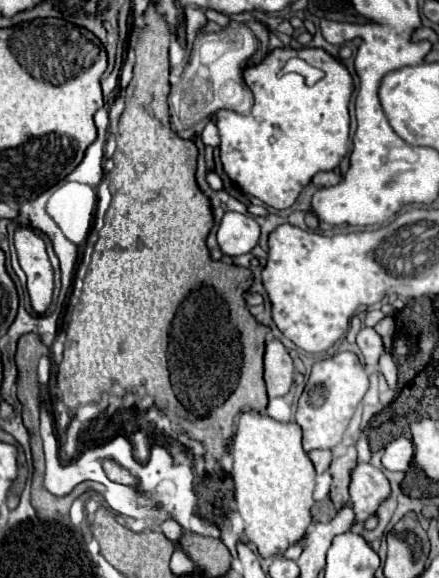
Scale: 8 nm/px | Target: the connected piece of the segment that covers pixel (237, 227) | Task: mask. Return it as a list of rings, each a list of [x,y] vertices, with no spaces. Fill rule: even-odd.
[[[227,212],[217,230],[217,242],[225,256],[241,256],[251,252],[259,240],[259,224],[239,212]]]

